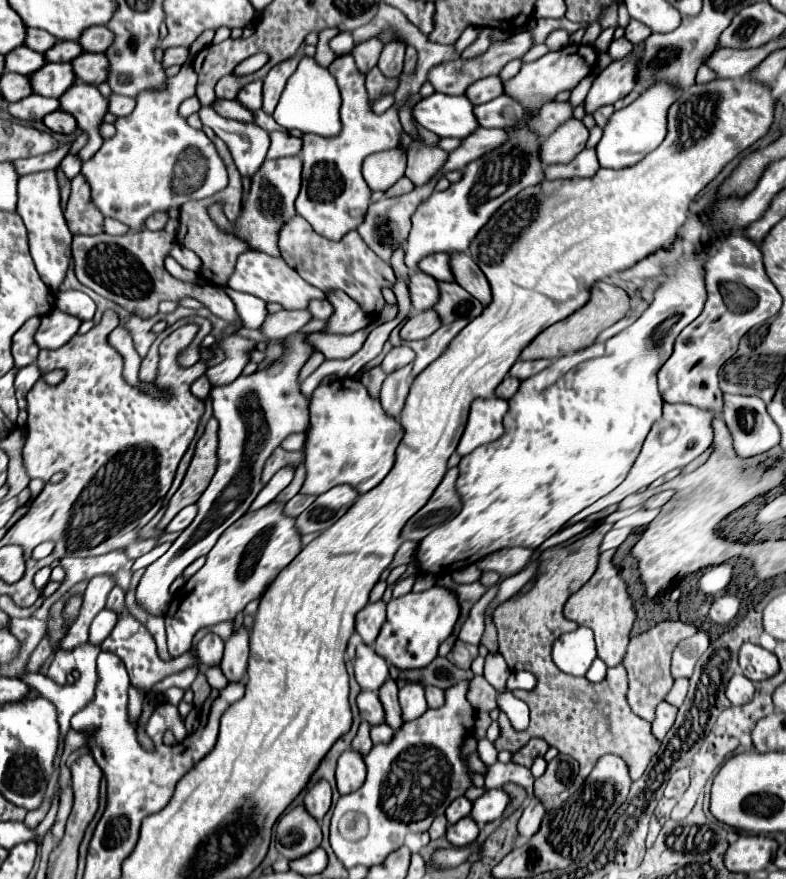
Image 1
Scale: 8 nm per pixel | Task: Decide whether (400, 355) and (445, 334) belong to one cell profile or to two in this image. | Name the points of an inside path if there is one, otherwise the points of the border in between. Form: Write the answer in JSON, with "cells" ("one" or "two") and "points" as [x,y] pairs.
{"cells":"two","points":[[408,343],[408,345],[415,351],[416,354],[416,358],[414,359],[414,362],[412,364]]}

